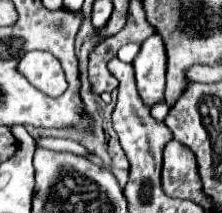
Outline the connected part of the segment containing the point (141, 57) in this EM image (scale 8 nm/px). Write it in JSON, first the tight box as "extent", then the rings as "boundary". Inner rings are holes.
{"extent":[133,36,167,106],"boundary":[[[149,36],[141,46],[141,52],[133,60],[137,90],[147,106],[153,106],[163,100],[167,70],[165,62],[165,46],[161,42],[161,36]]]}

